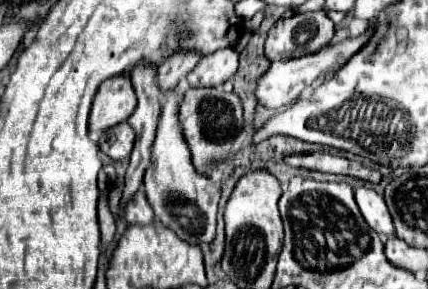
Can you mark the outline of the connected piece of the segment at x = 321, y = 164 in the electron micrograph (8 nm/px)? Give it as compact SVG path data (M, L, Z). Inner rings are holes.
M327 152L293 154L293 156L285 158L285 164L293 166L293 168L307 168L307 170L317 170L317 172L325 172L325 174L345 174L345 176L353 176L359 180L369 180L373 184L379 184L383 178L377 170L371 170L355 160L331 156Z

